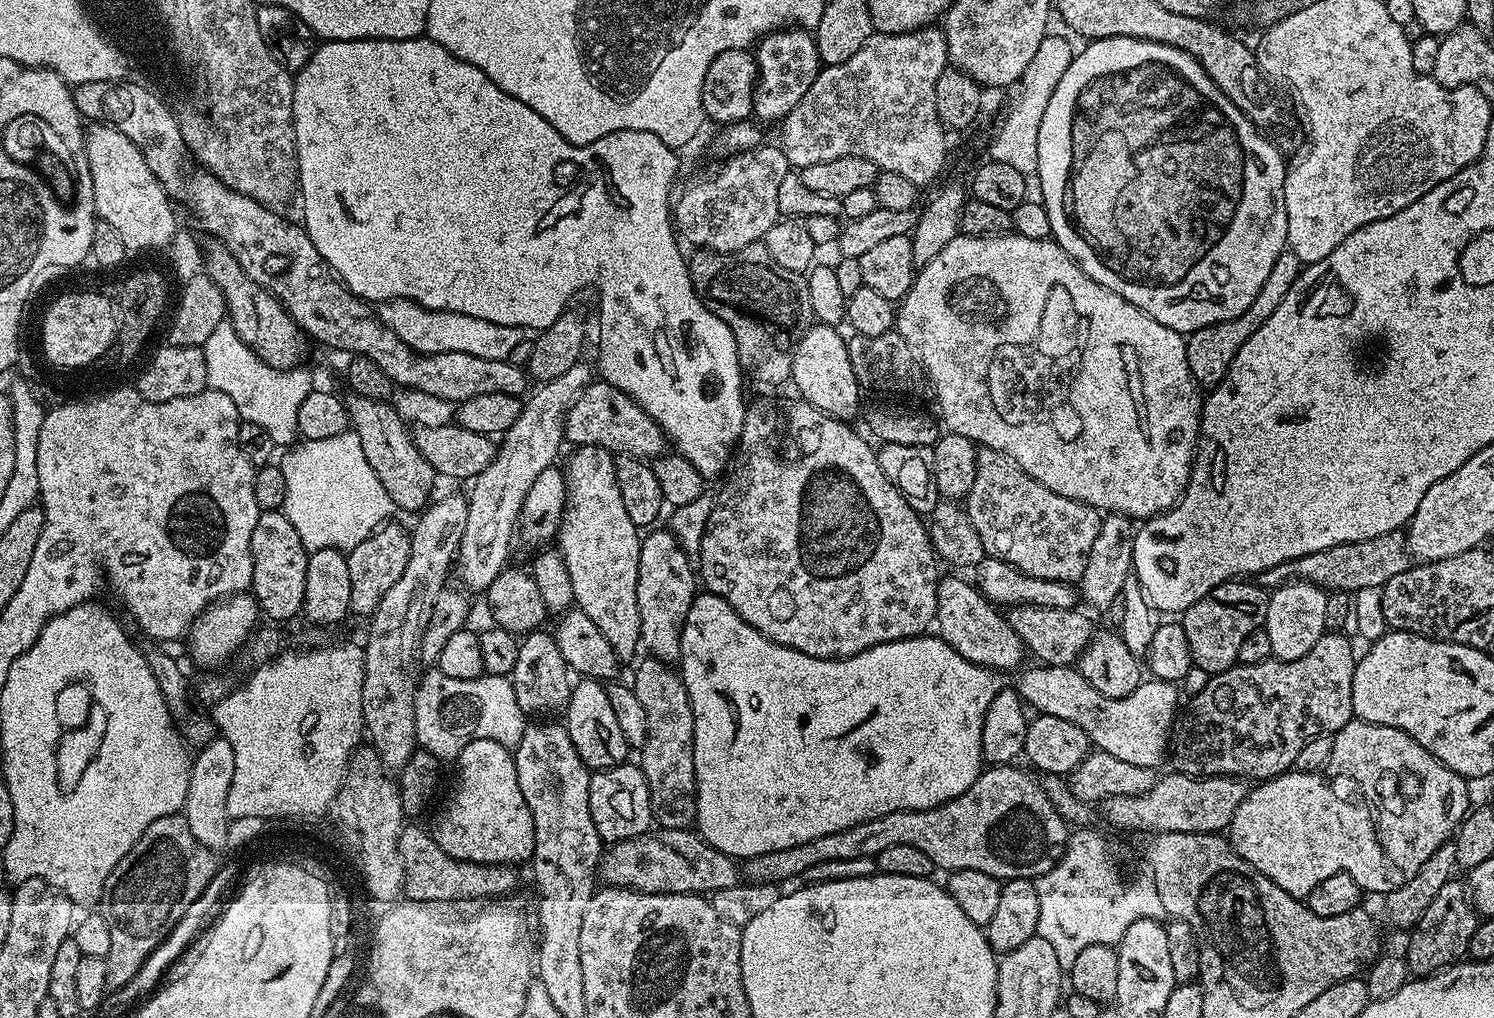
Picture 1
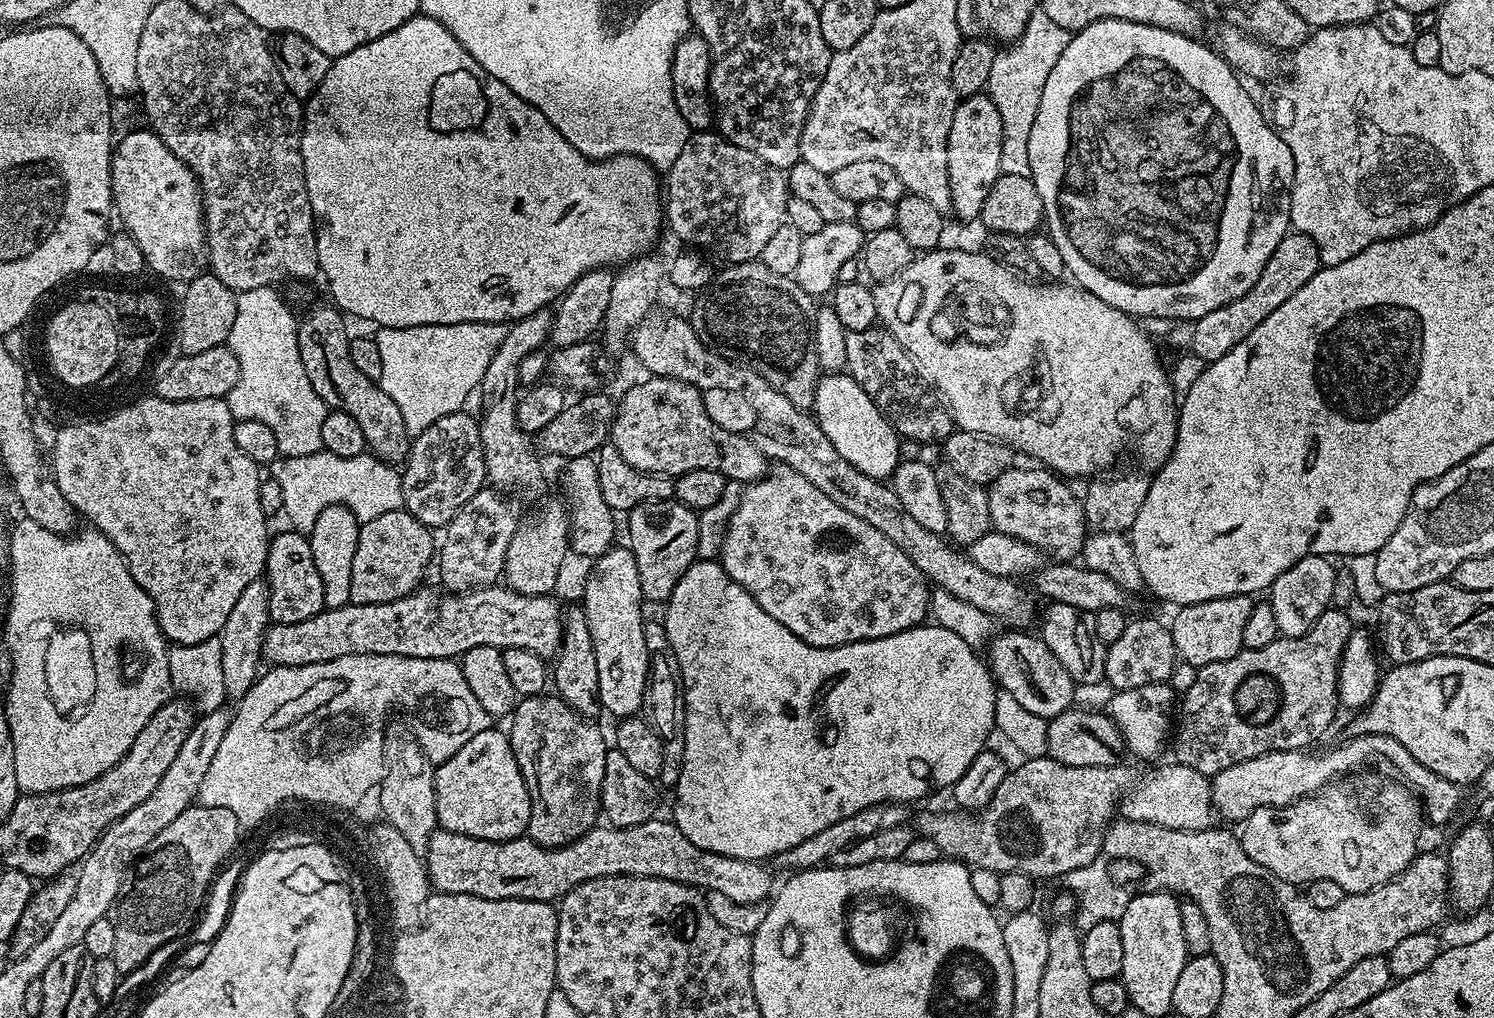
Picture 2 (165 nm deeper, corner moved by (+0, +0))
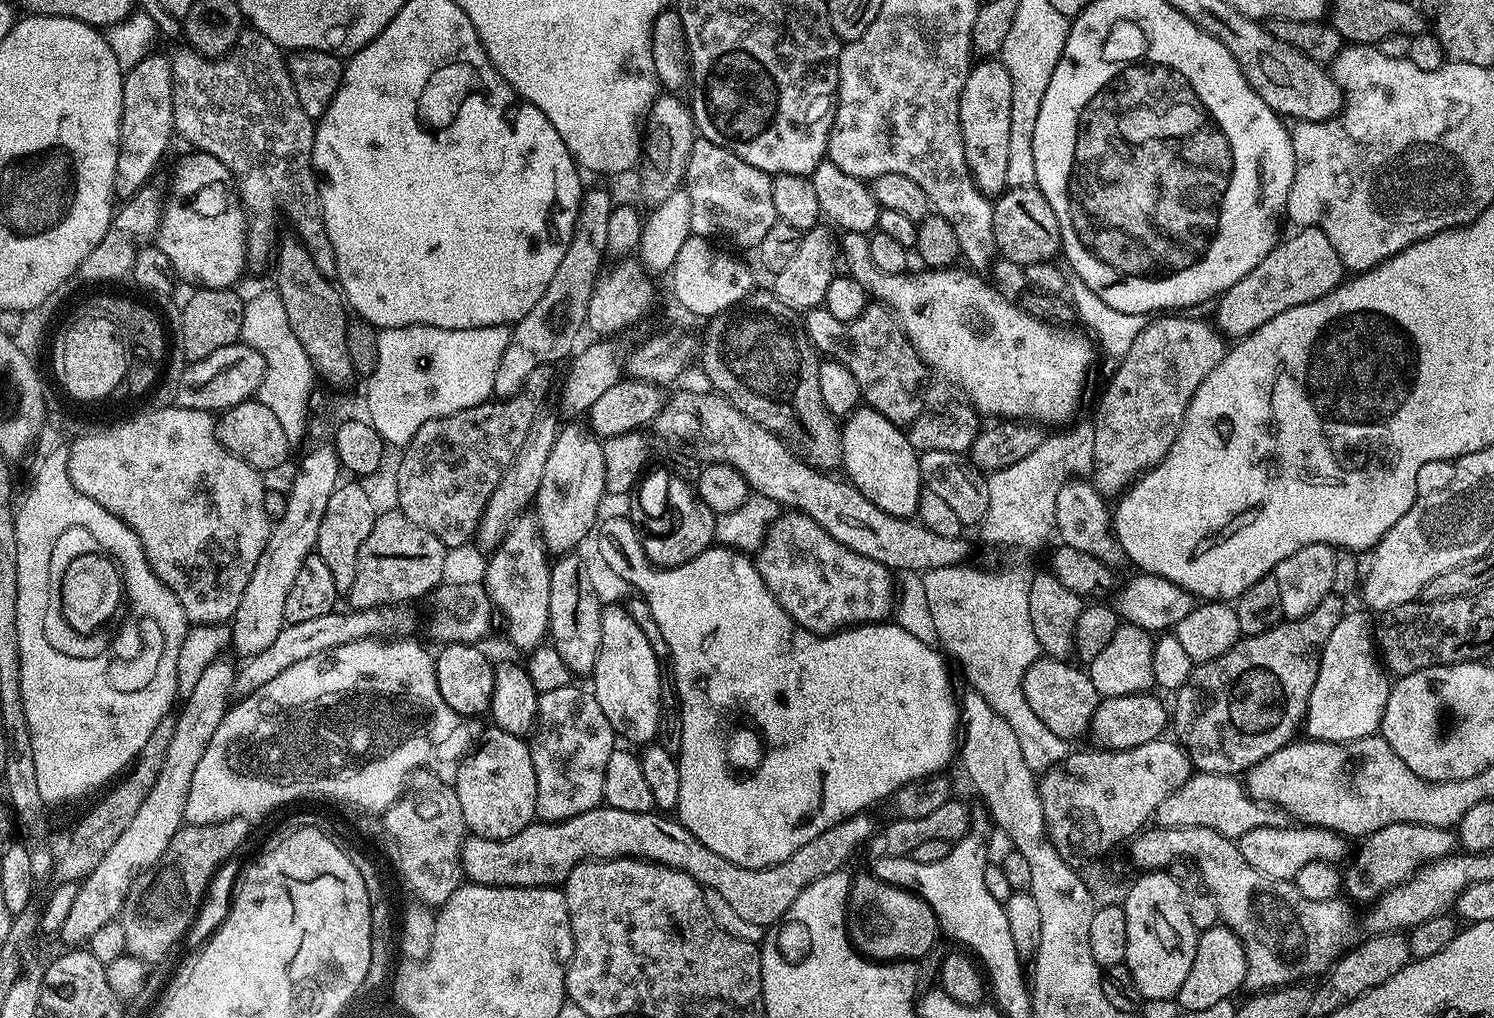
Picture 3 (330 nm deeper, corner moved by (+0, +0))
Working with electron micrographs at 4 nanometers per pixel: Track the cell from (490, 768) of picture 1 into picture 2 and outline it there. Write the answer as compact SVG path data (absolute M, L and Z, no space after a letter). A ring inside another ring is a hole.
M493 726L474 734L474 738L463 744L452 758L444 764L435 765L436 822L443 831L483 840L513 840L527 833L532 805L530 794L526 790L522 770L518 770L508 733L504 730L499 732L498 728Z

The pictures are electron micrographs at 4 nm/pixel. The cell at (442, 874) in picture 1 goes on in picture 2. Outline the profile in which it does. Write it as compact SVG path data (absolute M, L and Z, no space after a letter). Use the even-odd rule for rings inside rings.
M653 818L629 828L597 826L564 848L544 848L528 839L527 835L519 836L513 840L483 840L482 838L470 838L466 834L437 830L433 832L426 849L428 882L436 892L474 894L478 898L490 898L491 900L556 902L574 886L587 880L606 878L607 876L662 878L670 882L688 884L691 888L703 890L705 893L726 894L726 898L743 904L763 904L773 895L772 876L764 869L765 865L761 861L739 860L722 854L714 854L710 850L702 850L702 846L694 846L694 842L690 842L690 838L686 838L686 834L682 834L682 830L678 830L678 826L671 819L660 819Z

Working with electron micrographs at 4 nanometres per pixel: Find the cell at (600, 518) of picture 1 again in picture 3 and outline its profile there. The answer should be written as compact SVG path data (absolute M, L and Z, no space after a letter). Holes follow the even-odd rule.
M605 607L602 642L590 673L590 688L598 706L602 706L602 714L606 714L606 722L610 722L621 741L629 740L624 741L629 745L647 746L657 739L656 731L660 728L660 664L661 657L650 650L646 634L642 634L634 618L630 618L627 607Z

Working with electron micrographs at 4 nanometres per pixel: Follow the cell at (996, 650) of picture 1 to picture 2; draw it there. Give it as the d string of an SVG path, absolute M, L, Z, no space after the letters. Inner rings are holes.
M1004 630L1001 636L1000 633L993 635L986 651L988 651L986 664L997 685L1003 691L1014 694L1014 699L1021 706L1026 706L1026 710L1030 710L1030 714L1051 718L1073 707L1075 700L1072 699L1076 696L1078 685L1075 680L1070 678L1070 674L1066 674L1066 666L1062 666L1062 662L1058 662L1058 658L1054 658L1054 650L1050 650L1050 646L1046 646L1046 642L1041 640L1039 635L1028 630Z

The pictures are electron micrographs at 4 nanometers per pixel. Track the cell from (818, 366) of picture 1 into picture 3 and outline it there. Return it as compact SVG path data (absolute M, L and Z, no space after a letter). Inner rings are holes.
M861 406L843 421L840 441L842 442L842 454L844 455L843 471L848 471L846 473L847 479L863 496L870 498L870 502L874 502L874 506L878 506L878 510L886 510L886 514L891 516L912 518L917 515L922 491L920 457L918 450L904 437L903 430L894 426L894 422L890 422L882 414L878 414L878 410Z

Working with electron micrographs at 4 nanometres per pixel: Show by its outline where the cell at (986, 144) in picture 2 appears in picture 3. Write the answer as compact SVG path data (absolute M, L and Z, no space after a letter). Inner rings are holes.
M980 58L972 65L966 78L966 86L962 86L958 118L962 130L962 142L966 150L966 162L978 190L986 197L995 198L1008 188L1006 169L1010 150L1010 70L999 58Z

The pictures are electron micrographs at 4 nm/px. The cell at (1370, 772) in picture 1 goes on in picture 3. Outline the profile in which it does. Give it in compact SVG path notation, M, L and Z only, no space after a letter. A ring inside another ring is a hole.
M1296 827L1300 828L1259 828L1250 830L1250 834L1242 834L1238 841L1242 858L1246 858L1246 862L1250 862L1250 866L1254 866L1254 870L1258 870L1263 876L1290 881L1295 881L1298 870L1302 870L1306 862L1340 862L1343 858L1345 837L1333 832L1331 828Z

